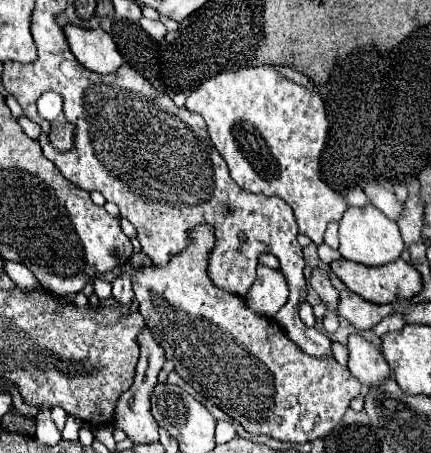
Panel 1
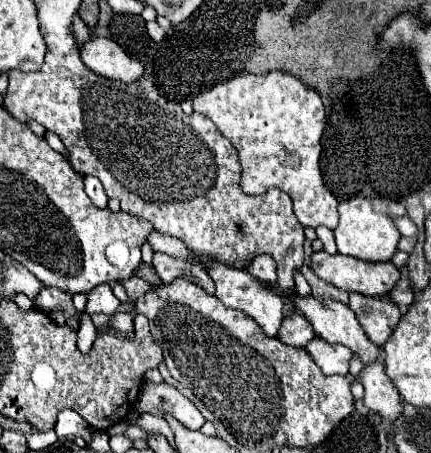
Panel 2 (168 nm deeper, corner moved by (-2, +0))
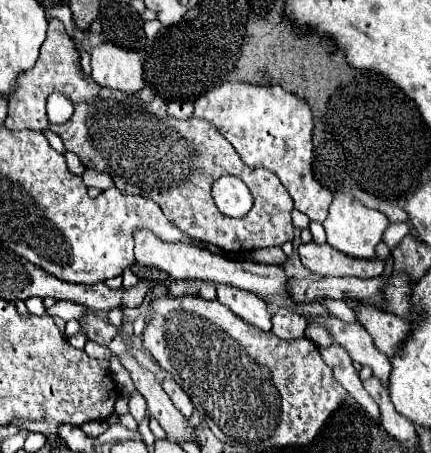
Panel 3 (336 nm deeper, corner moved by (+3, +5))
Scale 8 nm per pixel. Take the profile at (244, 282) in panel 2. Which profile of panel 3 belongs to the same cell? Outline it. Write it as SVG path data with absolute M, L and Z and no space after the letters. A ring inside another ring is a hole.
M216 285L216 287L218 287L218 301L222 305L226 305L248 325L254 325L260 331L270 331L272 315L268 311L268 305L258 295L228 285Z

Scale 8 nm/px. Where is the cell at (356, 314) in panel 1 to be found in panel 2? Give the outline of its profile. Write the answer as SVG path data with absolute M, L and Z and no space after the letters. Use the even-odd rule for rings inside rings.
M351 294L349 308L355 312L367 338L379 346L383 346L383 342L391 336L401 318L399 306L391 304L387 298L367 298L361 294Z

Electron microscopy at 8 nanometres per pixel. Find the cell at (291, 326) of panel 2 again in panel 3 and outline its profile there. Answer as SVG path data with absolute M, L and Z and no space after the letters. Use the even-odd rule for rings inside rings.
M280 307L272 317L272 333L286 341L304 337L306 325L308 325L308 321L304 317L296 315L294 311L290 311L286 307Z

